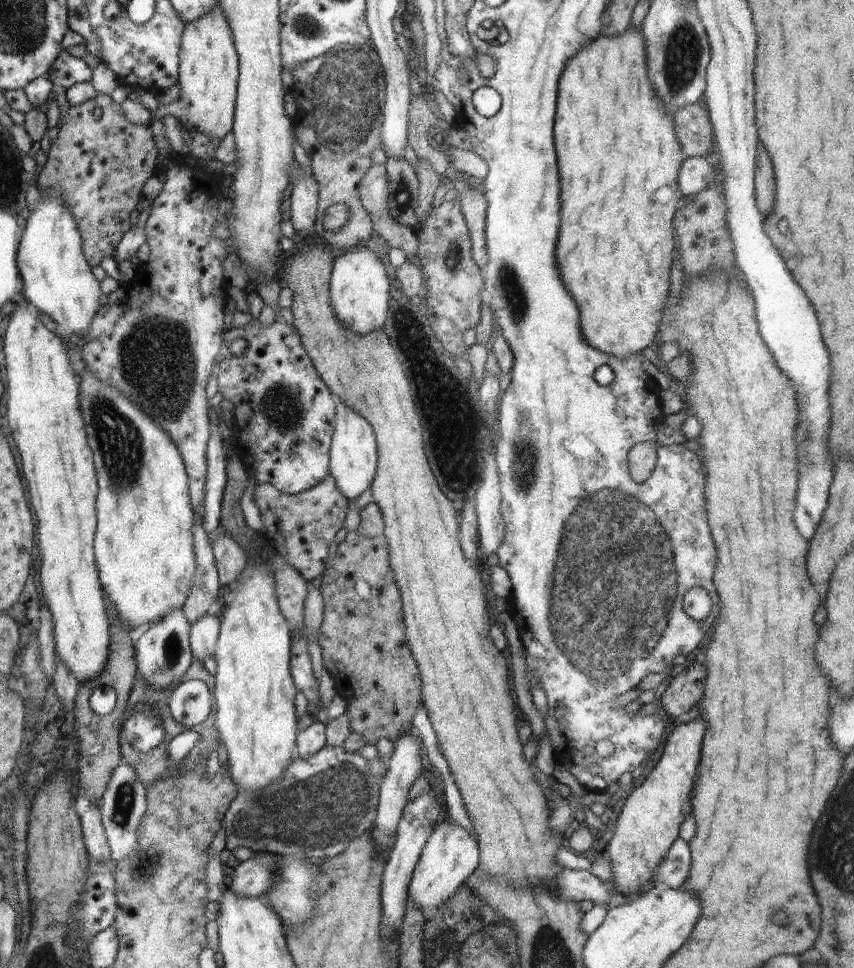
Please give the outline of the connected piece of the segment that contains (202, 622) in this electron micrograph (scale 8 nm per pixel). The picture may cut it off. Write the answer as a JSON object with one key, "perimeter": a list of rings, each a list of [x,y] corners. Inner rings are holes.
{"perimeter":[[[205,615],[192,623],[189,631],[191,655],[204,663],[208,656],[213,656],[218,634],[217,616]]]}

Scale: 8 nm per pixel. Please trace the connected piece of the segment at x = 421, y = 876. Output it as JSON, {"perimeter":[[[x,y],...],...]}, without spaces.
{"perimeter":[[[444,817],[438,822],[439,826],[434,828],[428,841],[424,844],[419,857],[418,865],[413,871],[413,876],[409,885],[409,896],[412,901],[421,907],[421,911],[430,916],[440,904],[446,903],[456,890],[476,871],[479,864],[479,844],[466,832],[458,823]]]}

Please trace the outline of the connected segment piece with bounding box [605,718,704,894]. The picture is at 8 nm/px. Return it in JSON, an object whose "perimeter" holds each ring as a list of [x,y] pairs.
{"perimeter":[[[704,720],[678,724],[666,738],[664,752],[656,766],[648,772],[642,786],[628,798],[616,822],[616,830],[606,844],[606,856],[613,869],[614,886],[619,893],[647,891],[653,885],[653,870],[662,863],[672,844],[679,838],[679,829],[691,817],[693,789],[701,760],[700,746],[704,736]]]}

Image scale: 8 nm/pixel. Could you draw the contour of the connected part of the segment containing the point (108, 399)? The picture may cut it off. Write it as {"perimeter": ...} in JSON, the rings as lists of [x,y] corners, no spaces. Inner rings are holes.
{"perimeter":[[[82,364],[82,370],[80,370],[80,384],[82,384],[82,416],[86,416],[85,424],[92,426],[90,434],[88,434],[89,446],[90,449],[94,448],[94,461],[98,460],[98,484],[102,484],[102,496],[97,498],[97,539],[95,540],[97,566],[99,570],[102,570],[101,580],[106,590],[108,590],[112,601],[113,613],[116,616],[120,616],[122,620],[127,621],[131,626],[131,630],[137,627],[145,628],[148,625],[162,621],[172,610],[181,608],[191,590],[191,583],[196,569],[196,558],[193,552],[195,512],[189,496],[186,466],[178,448],[161,426],[156,424],[154,420],[150,420],[146,414],[142,414],[142,410],[138,406],[134,406],[128,398],[122,398],[122,394],[116,388],[108,386],[106,382],[102,382],[86,364]]]}

